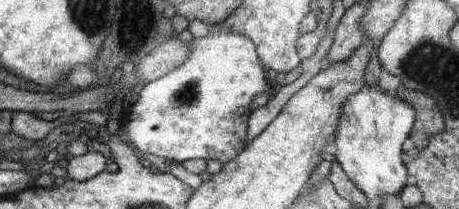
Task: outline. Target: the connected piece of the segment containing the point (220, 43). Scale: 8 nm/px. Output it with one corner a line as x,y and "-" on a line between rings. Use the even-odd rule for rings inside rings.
221,31
194,38
189,43
190,52
180,67
161,79
147,83
132,105
132,114
122,122
120,135
136,151
164,157
182,163
188,159
218,159
226,163
246,147
248,114
252,114
252,100
259,94
272,91
266,69
260,62
255,44
244,35

